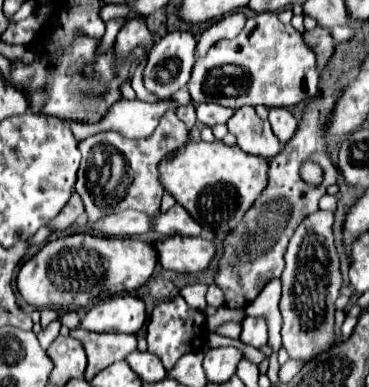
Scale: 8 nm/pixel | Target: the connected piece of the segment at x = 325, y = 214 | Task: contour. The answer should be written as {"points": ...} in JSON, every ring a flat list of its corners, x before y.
{"points":[[315,211,307,215,295,229,295,235,291,237,285,253,285,271,281,275,283,297,279,309,283,315,283,347,287,349,289,357,311,357,315,353,327,351,335,339,333,315,335,299,339,297,341,289,341,273,331,227,331,211]]}

